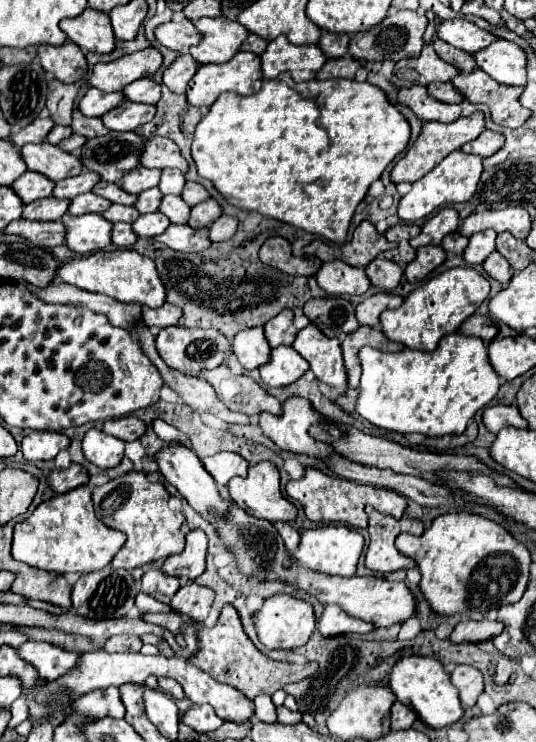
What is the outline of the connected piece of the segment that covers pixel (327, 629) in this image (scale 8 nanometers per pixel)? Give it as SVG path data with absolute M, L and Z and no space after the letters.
M327 604L323 610L323 616L319 620L319 632L323 636L339 636L339 634L367 634L375 630L373 624L363 622L359 618L351 618L341 610L341 606Z

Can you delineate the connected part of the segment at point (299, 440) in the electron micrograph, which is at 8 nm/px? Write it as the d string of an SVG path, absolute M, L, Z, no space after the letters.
M289 398L283 404L283 414L259 414L259 424L263 434L271 438L281 450L303 452L309 456L325 458L333 454L329 444L317 442L309 436L309 426L325 422L325 418L313 410L313 406L303 398Z

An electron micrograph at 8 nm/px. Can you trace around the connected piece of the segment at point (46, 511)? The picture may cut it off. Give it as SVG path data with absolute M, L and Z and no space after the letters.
M75 488L41 502L35 512L21 524L15 524L13 558L45 572L87 574L105 568L121 550L125 534L107 528L97 520L91 502L91 488Z

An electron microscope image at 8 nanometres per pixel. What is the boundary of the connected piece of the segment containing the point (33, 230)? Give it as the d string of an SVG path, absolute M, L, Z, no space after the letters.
M15 220L5 230L5 234L17 234L31 240L35 246L53 248L65 242L65 226L57 222L31 222L31 220Z

